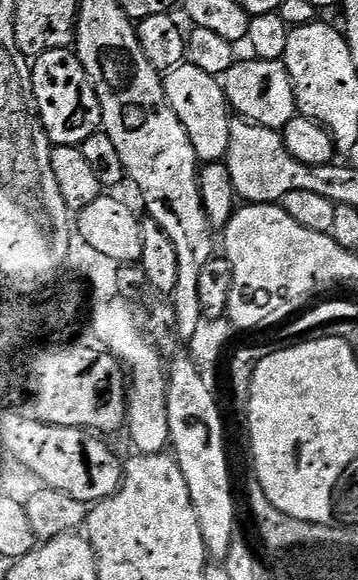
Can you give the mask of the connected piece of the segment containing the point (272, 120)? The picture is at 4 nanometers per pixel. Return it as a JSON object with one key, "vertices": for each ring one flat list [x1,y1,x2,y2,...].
{"vertices":[[235,61,220,78,230,109,239,119,280,132,293,120,298,109,292,80,282,62,249,61]]}

